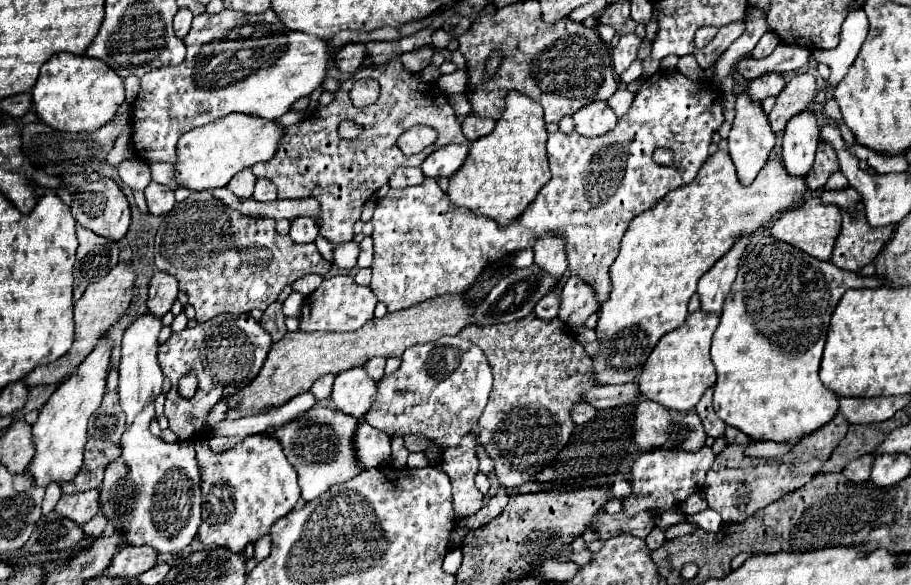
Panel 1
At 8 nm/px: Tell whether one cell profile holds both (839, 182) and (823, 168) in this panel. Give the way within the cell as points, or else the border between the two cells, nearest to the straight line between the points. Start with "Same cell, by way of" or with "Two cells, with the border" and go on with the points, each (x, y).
Two cells, with the border (823, 190), (825, 184), (827, 183), (827, 180), (835, 172), (837, 172), (837, 170), (840, 170)

